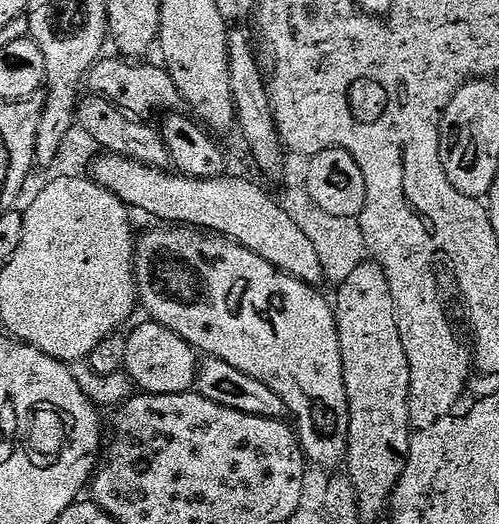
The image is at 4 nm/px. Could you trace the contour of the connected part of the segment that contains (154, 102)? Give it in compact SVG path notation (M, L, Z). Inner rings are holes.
M123 55L117 57L104 56L96 61L94 67L85 78L85 85L94 96L104 97L117 107L140 119L146 118L146 113L163 113L175 111L183 105L183 97L177 91L177 83L163 68L162 64L146 65L143 59L128 59Z

